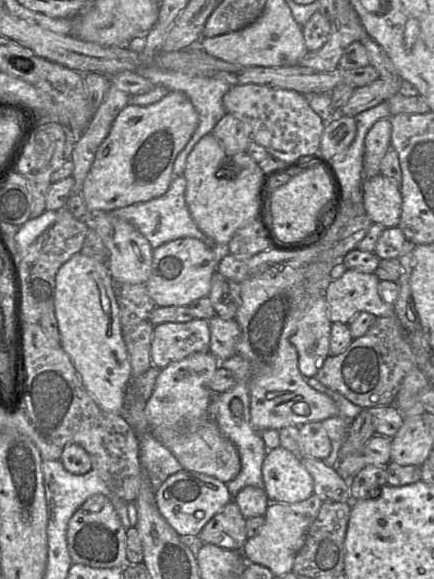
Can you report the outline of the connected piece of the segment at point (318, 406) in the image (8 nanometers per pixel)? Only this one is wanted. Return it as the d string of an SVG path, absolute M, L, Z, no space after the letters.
M337 258L301 268L285 267L278 274L261 274L239 284L240 305L235 320L241 329L241 336L236 353L253 367L249 385L250 417L256 431L300 427L338 416L335 401L304 381L298 367L298 352L290 338L296 332L307 305L313 298L324 294L333 267L342 262L343 258Z

